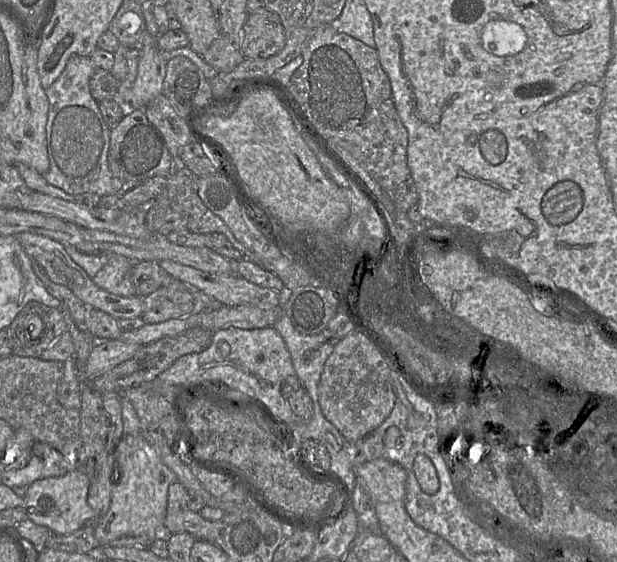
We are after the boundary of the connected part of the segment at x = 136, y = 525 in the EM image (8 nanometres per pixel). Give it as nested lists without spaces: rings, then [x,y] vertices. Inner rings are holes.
[[[141,433],[124,435],[113,450],[112,473],[110,474],[110,507],[95,527],[95,537],[99,545],[109,545],[121,536],[146,536],[149,541],[155,540],[156,529],[164,523],[166,517],[168,488],[176,481],[175,473],[163,463],[157,452]]]

